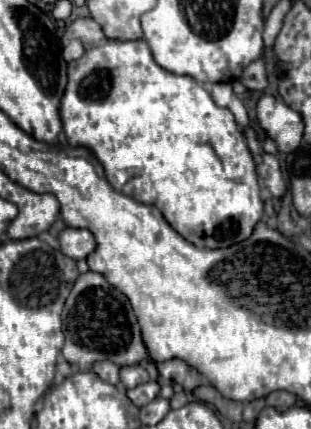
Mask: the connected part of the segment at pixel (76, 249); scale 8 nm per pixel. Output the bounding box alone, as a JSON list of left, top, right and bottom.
[60,227,96,259]

